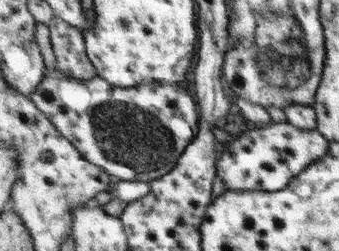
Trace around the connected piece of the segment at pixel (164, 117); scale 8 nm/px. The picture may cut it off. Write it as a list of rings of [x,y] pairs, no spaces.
[[[59,68],[46,71],[44,78],[43,83],[37,88],[37,91],[30,96],[37,105],[37,108],[40,108],[49,117],[49,120],[52,120],[53,124],[56,124],[56,127],[60,129],[63,136],[68,137],[69,141],[73,141],[77,150],[89,162],[105,169],[110,175],[113,175],[119,180],[142,180],[151,183],[154,180],[160,179],[162,176],[168,175],[177,166],[181,155],[184,154],[185,149],[193,142],[193,139],[196,138],[197,133],[200,131],[199,112],[197,112],[197,106],[199,104],[198,101],[195,102],[196,96],[191,94],[191,90],[187,90],[188,87],[185,83],[181,83],[177,87],[173,85],[161,85],[161,83],[142,83],[137,85],[137,87],[121,88],[109,85],[109,82],[105,81],[105,78],[101,76],[96,76],[91,81],[81,81],[81,79],[77,79],[76,77],[67,76]]]

